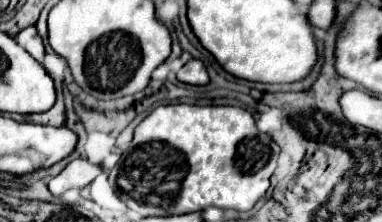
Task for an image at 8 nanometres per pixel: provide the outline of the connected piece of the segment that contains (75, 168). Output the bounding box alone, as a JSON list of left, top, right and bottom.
[48,158,102,198]

